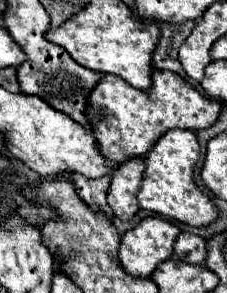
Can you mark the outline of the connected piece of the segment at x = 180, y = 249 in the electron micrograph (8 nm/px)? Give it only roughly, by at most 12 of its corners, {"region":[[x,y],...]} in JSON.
{"region":[[181,232],[175,242],[175,258],[203,264],[207,242]]}

